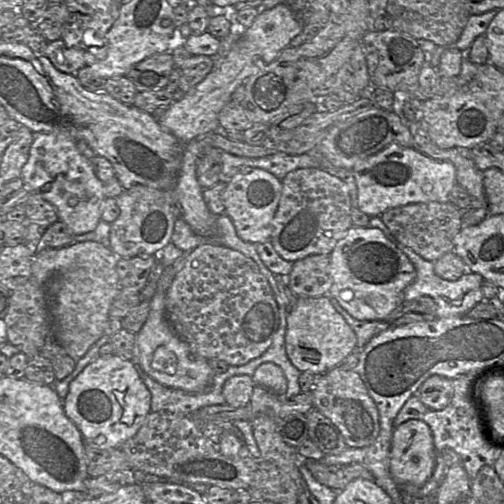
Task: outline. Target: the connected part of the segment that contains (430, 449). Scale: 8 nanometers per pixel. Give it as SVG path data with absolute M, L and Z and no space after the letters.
M410 419L394 428L389 471L396 483L423 486L432 476L437 452L427 423Z

